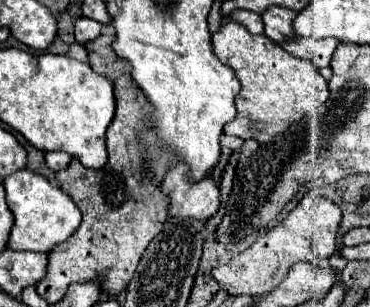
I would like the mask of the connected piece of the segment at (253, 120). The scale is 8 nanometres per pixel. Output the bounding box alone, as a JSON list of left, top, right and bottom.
[213,20,329,142]

